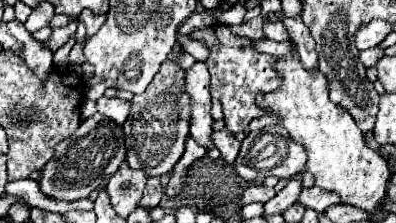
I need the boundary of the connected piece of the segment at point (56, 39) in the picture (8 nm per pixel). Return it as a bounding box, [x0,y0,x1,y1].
[44,21,76,52]

